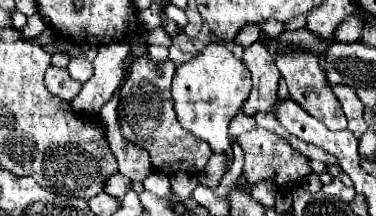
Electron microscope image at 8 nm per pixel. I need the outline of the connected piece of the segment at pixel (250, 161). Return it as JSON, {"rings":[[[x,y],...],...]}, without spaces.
{"rings":[[[256,126],[254,130],[246,132],[246,134],[240,134],[236,138],[244,150],[244,158],[246,158],[246,164],[244,164],[244,176],[248,178],[250,184],[256,184],[258,180],[262,178],[272,178],[276,188],[280,192],[290,192],[294,186],[300,184],[302,178],[306,178],[310,172],[310,166],[308,166],[308,158],[302,156],[300,152],[296,152],[286,140],[278,138],[276,134]]]}

